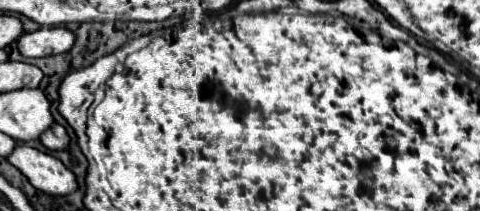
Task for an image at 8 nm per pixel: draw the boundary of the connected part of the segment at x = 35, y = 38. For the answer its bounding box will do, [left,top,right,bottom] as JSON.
[17,27,75,57]

